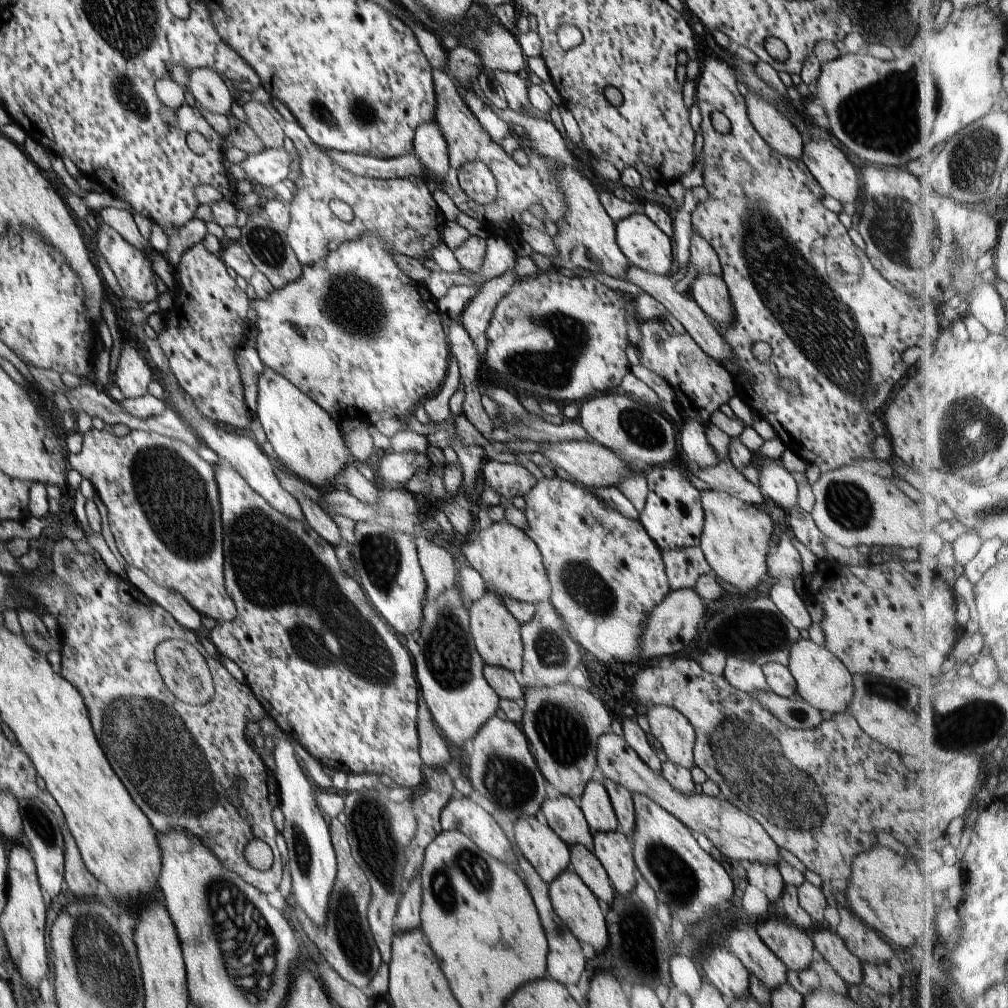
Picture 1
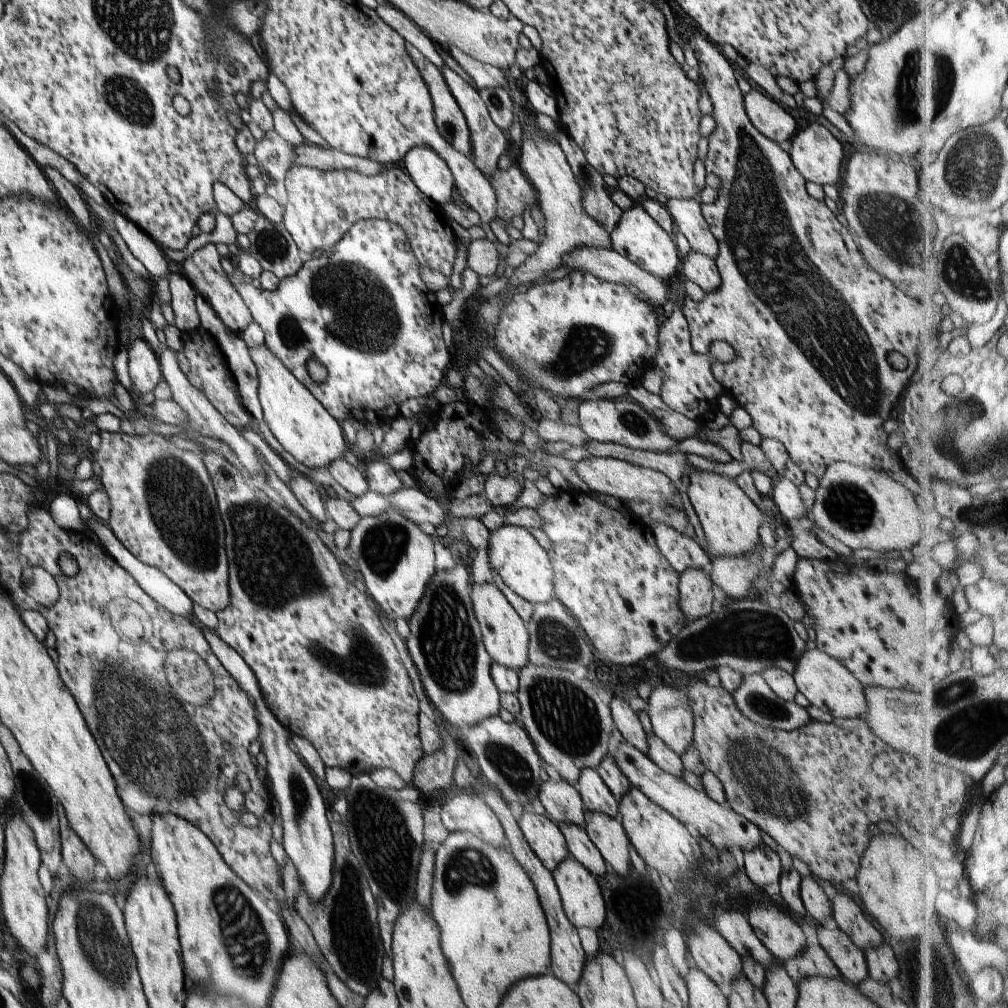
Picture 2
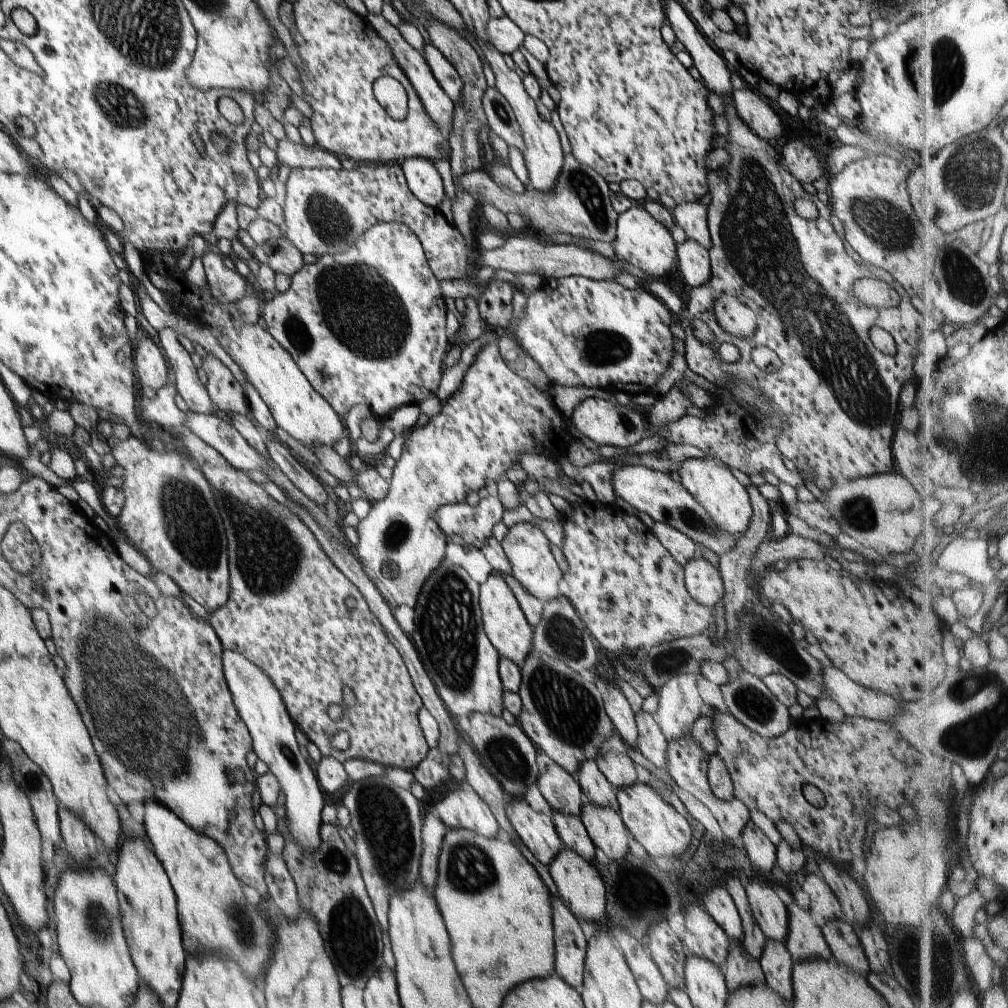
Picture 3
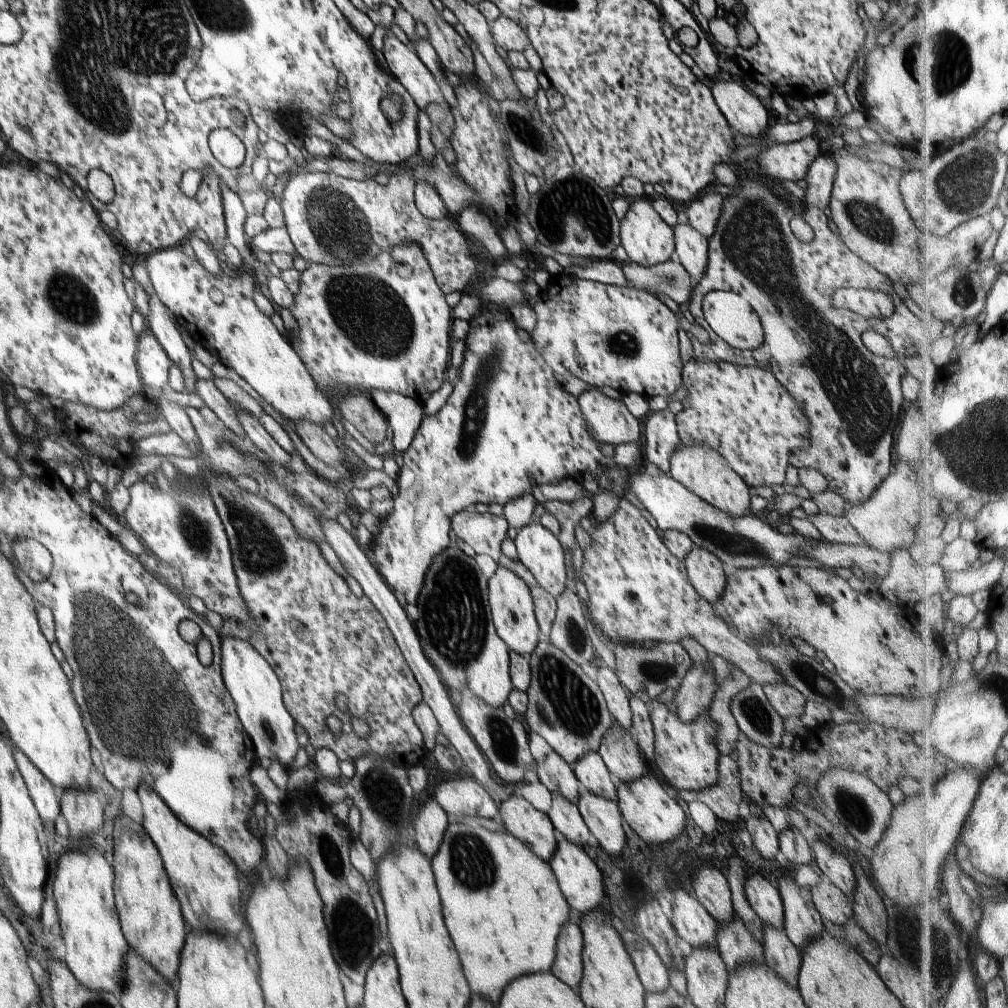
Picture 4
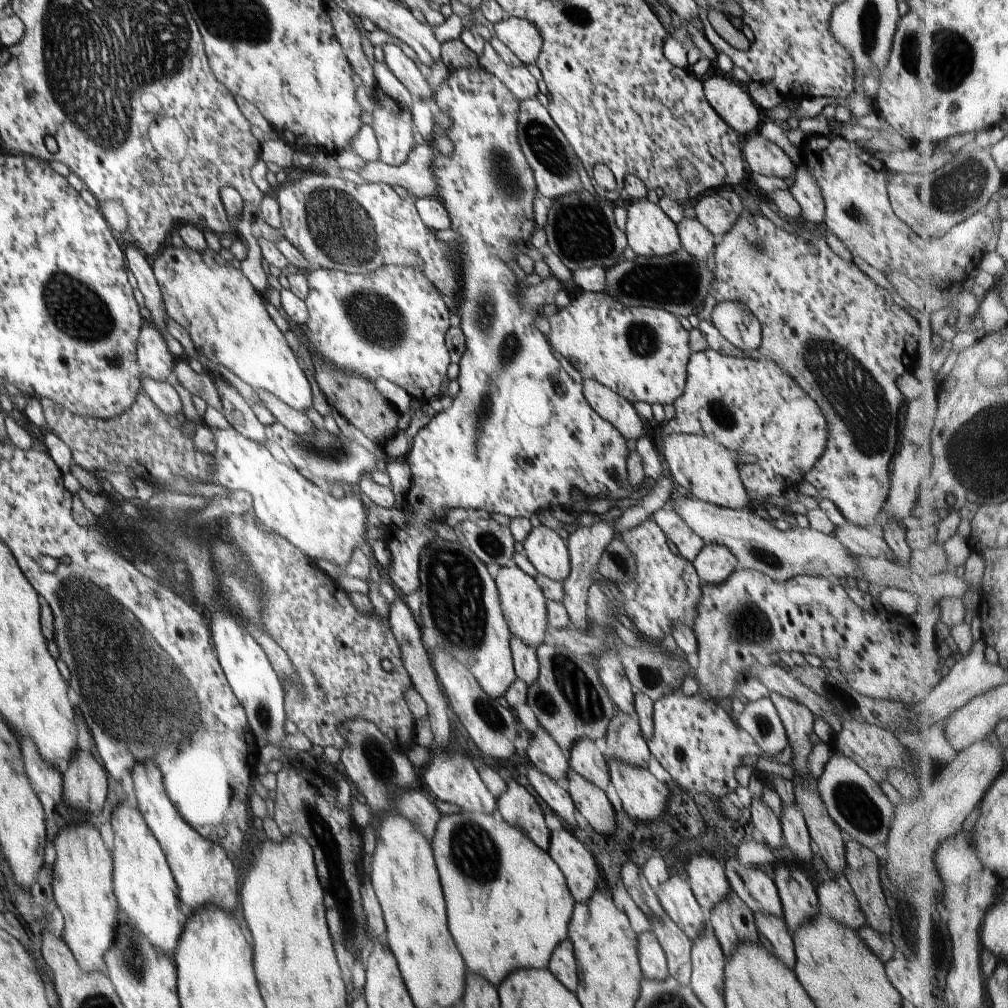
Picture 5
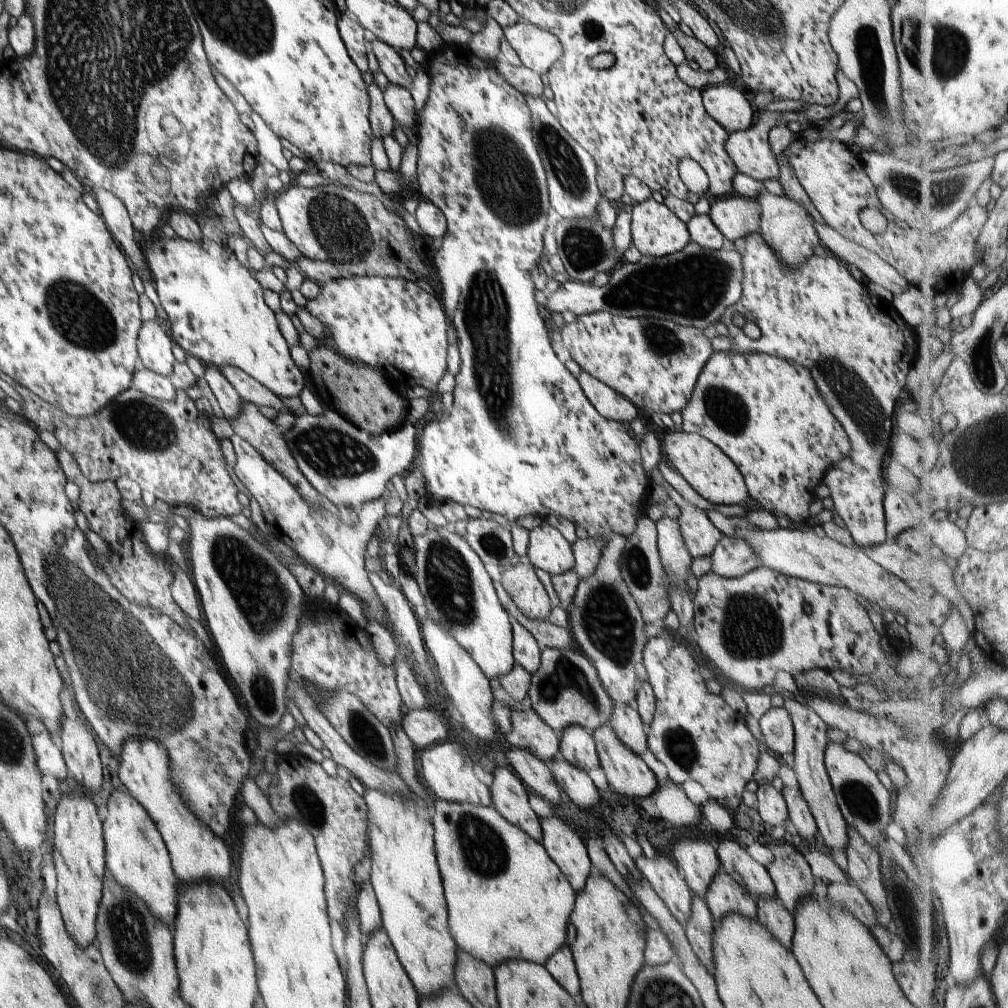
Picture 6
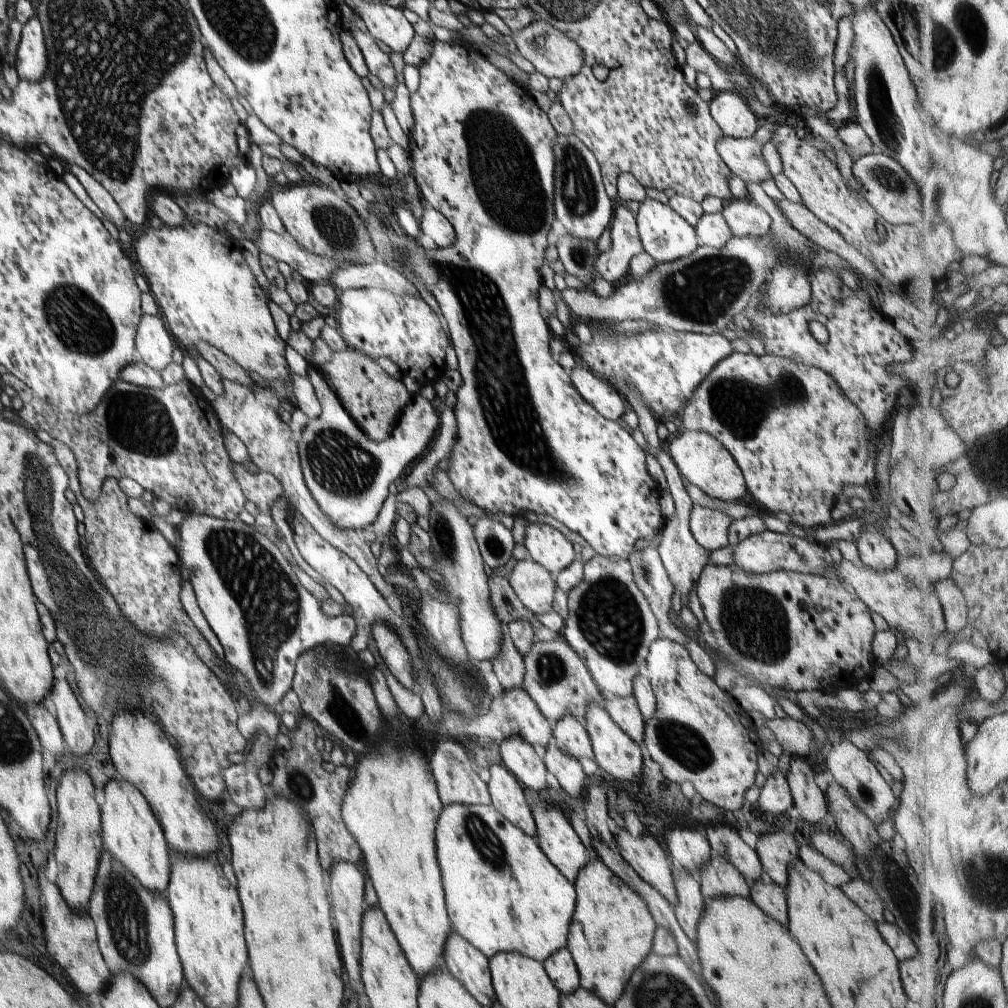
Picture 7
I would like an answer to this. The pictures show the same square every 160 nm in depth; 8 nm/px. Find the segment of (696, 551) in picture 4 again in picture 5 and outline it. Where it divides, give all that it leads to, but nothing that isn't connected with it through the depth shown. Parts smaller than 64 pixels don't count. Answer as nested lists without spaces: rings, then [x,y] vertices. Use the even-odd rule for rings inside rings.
[[[708,543],[693,560],[694,568],[702,583],[724,582],[735,570],[738,559],[723,544]]]

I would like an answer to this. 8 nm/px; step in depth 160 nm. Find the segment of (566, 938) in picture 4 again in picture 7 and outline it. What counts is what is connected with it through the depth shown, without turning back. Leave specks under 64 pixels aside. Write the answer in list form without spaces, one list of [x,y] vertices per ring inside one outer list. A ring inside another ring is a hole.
[[[567,947],[551,954],[543,965],[550,980],[561,994],[574,992],[581,986],[577,966]]]

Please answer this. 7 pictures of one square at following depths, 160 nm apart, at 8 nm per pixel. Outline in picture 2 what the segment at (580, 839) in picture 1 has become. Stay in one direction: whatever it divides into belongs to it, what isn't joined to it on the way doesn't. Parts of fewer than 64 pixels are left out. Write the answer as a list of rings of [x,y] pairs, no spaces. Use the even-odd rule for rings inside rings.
[[[544,765],[544,768],[549,778],[540,786],[539,800],[545,812],[557,824],[566,822],[584,828],[587,811],[577,788],[562,780],[551,766]]]

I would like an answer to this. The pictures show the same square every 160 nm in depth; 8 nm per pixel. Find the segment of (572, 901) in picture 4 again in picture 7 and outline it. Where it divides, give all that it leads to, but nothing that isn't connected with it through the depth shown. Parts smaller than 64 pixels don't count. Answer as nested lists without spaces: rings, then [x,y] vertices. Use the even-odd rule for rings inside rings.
[[[549,805],[532,810],[537,842],[546,858],[574,884],[579,870],[590,860],[584,843],[560,808]]]

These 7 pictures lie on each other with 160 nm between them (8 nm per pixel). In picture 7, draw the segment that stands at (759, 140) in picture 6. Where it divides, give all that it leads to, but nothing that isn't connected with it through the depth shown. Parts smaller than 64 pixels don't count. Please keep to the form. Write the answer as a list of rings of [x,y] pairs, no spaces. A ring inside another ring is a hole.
[[[723,136],[717,142],[717,151],[732,174],[739,176],[746,184],[760,184],[772,178],[763,157],[763,146],[754,137],[735,139]]]

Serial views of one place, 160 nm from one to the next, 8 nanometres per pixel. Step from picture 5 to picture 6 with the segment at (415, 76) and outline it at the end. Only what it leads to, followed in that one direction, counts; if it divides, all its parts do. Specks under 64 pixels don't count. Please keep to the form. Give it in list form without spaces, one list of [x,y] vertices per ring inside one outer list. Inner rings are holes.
[[[377,37],[370,42],[370,46],[372,46],[374,56],[378,59],[382,74],[386,76],[389,83],[402,86],[410,91],[413,80],[408,74],[406,63],[399,52]]]

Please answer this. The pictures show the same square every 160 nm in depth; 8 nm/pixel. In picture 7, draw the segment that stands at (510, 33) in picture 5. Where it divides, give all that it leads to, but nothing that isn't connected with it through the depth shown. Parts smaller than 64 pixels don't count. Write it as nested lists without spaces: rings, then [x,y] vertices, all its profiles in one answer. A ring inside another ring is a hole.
[[[542,19],[534,20],[526,28],[512,34],[512,39],[515,40],[520,54],[532,62],[536,72],[542,73],[546,78],[560,78],[562,80],[573,77],[583,67],[585,58],[579,44]]]

